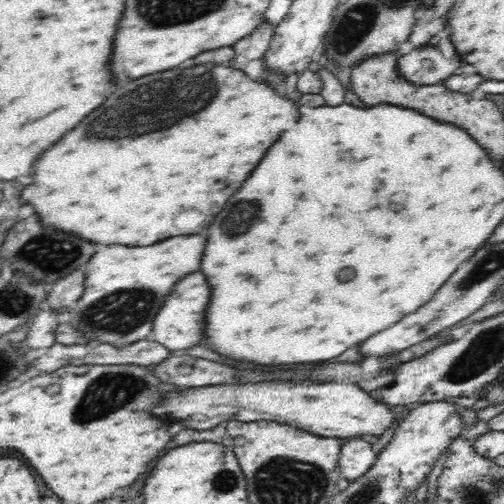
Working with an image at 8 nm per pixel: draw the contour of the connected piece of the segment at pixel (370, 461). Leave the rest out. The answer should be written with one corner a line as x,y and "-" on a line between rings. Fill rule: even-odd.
367,438
349,439
341,450
339,468
342,470
342,477
350,484
360,482
373,469
377,455

